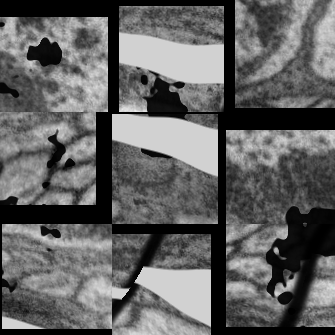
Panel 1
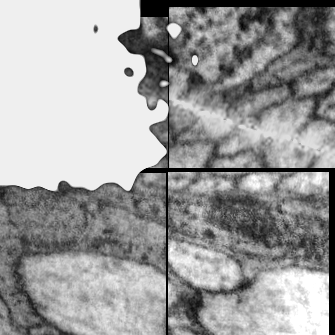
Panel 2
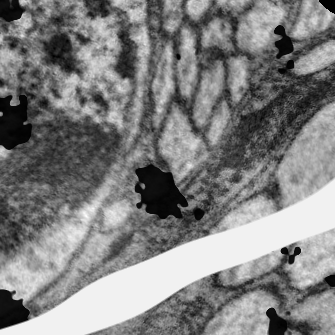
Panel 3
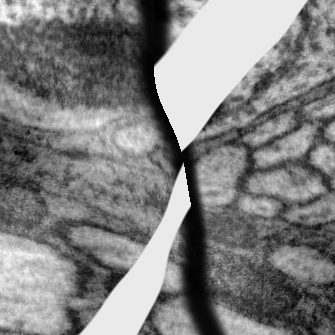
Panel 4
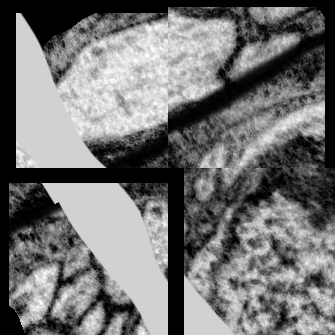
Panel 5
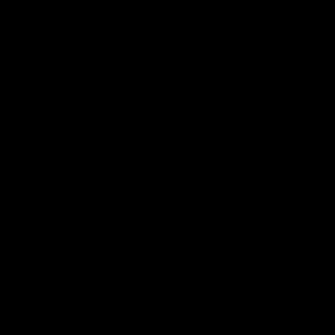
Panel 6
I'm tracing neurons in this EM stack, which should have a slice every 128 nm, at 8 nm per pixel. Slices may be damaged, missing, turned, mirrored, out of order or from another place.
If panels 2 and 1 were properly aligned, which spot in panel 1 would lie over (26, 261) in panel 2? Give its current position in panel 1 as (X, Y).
(123, 198)

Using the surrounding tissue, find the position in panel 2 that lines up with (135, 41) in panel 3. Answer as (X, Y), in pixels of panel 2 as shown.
(252, 62)

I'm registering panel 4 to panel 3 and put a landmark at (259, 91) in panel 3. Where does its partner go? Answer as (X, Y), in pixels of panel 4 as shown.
(268, 246)

